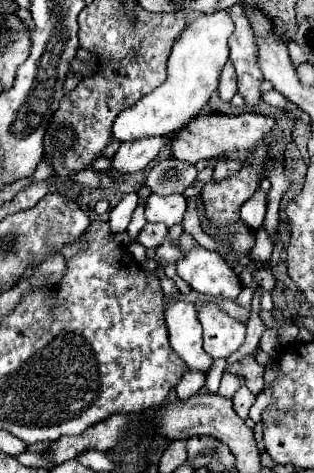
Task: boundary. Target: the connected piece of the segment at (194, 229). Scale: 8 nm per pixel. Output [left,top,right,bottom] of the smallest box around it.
[183,197,222,252]

